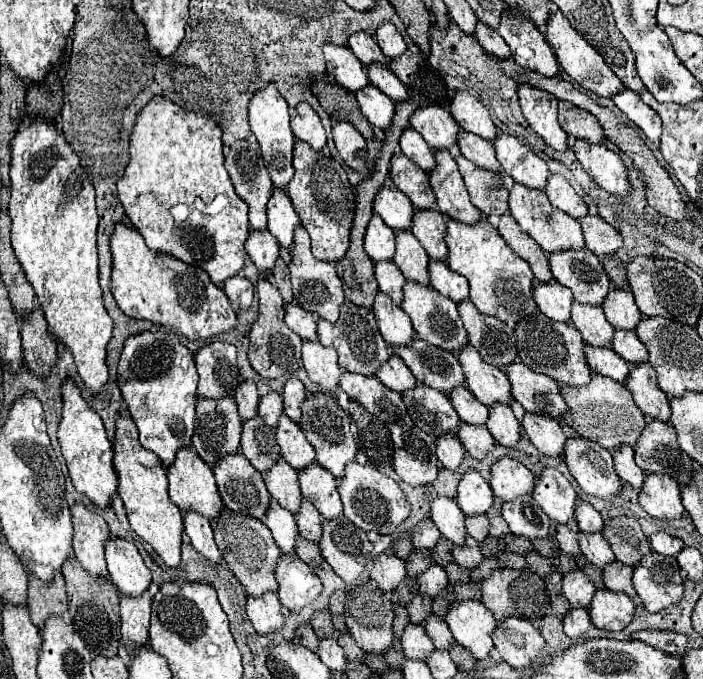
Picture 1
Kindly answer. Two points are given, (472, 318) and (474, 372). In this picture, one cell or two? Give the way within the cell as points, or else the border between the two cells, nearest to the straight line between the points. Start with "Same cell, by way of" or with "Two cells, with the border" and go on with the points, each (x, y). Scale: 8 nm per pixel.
Two cells, with the border (468, 343), (471, 346), (474, 346), (479, 351), (481, 358), (483, 358), (485, 362), (488, 362), (493, 366), (497, 366), (497, 368), (503, 370)

